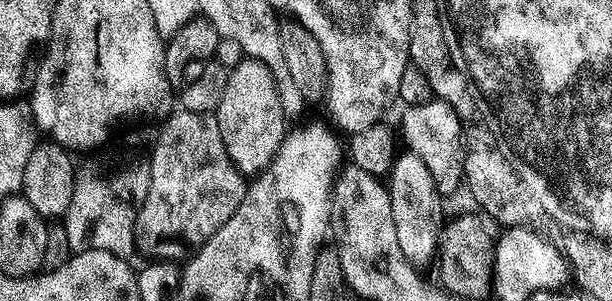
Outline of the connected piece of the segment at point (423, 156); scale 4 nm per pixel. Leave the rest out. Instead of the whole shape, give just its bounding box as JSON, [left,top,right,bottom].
[402,98,466,198]

